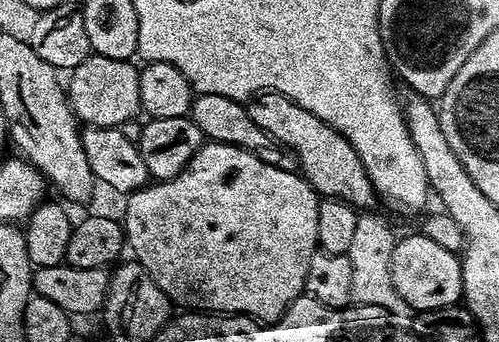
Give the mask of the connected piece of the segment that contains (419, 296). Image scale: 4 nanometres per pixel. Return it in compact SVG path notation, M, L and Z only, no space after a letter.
M417 231L410 237L396 242L391 255L391 283L399 291L406 306L413 311L423 309L442 309L448 305L458 304L462 300L461 292L461 257L439 247L435 239L426 237Z

